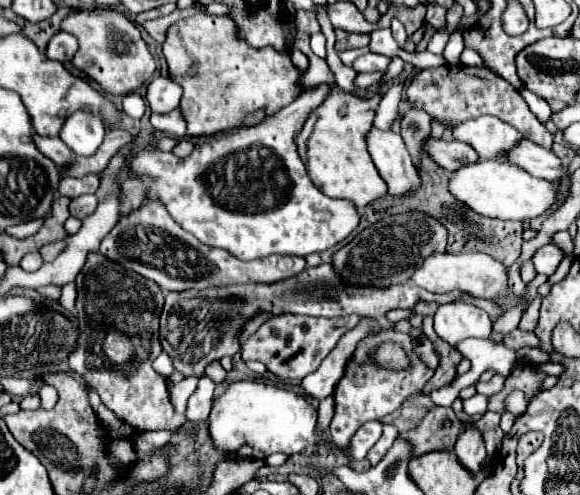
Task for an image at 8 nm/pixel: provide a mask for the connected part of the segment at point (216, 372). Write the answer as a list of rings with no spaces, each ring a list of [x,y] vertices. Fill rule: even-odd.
[[[214,361],[214,364],[210,364],[208,368],[206,368],[206,376],[210,376],[216,384],[220,384],[220,382],[224,382],[226,380],[226,376],[228,376],[226,370],[220,366],[219,361]]]

